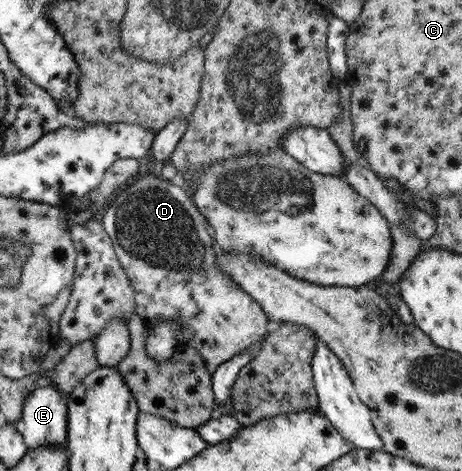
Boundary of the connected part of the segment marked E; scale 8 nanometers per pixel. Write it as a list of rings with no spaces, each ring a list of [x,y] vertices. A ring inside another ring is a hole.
[[[53,385],[33,389],[23,400],[17,431],[23,437],[27,449],[43,445],[55,445],[63,449],[66,445],[67,405],[63,403],[65,393]]]

